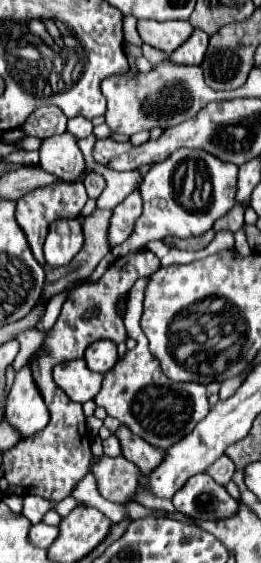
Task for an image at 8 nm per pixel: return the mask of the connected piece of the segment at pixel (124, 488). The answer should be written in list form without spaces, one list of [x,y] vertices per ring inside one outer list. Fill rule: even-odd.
[[[104,454],[99,465],[93,467],[93,475],[97,477],[101,495],[107,501],[121,503],[121,499],[125,499],[125,495],[129,495],[129,491],[137,487],[137,475],[141,475],[141,471],[123,455],[110,457]]]

